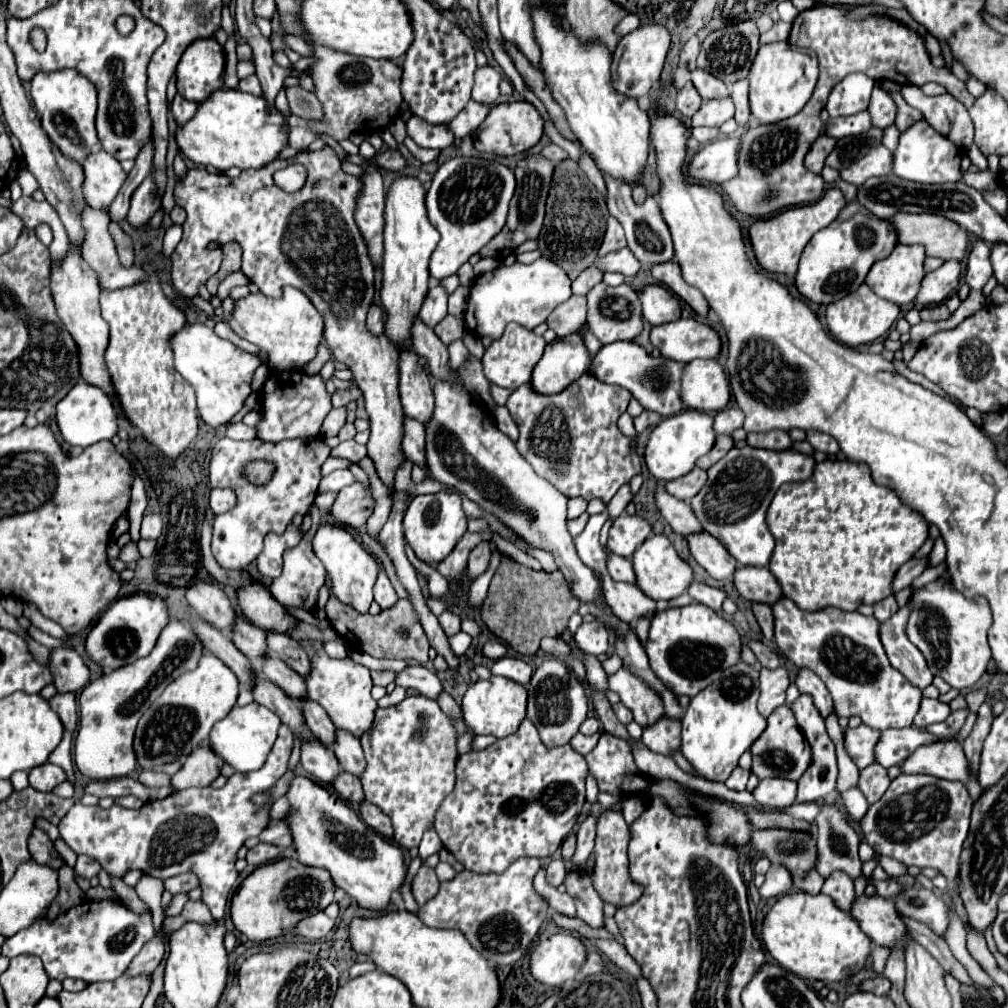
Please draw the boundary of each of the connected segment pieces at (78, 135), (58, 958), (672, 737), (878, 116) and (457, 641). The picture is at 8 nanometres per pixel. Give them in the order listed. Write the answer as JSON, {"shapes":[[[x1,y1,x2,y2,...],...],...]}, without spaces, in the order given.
{"shapes":[[[61,69,51,73,37,73,31,79,31,97,37,113,41,115,41,125,49,139,71,159,83,163,83,159,97,147,95,113,97,113,97,91,95,85,79,75,75,69]],[[103,899,103,901,83,901,81,905,61,913,53,923,41,919,31,927,9,937,1,949,5,957,35,955,43,961,43,967,51,979,63,981,67,977,83,979,87,983,111,981,123,975,141,951,141,947,155,935,151,911,135,913,125,903]],[[659,719,655,727,647,727,641,737,643,745,655,753,671,757,673,751,681,749,681,723,673,723,673,719]],[[879,87,873,89,871,93,871,103,867,107,869,115,871,115,871,125,885,129,895,121,895,103,893,99]],[[457,633,449,638,452,651,459,657,465,654,471,643,472,637,467,633]]]}

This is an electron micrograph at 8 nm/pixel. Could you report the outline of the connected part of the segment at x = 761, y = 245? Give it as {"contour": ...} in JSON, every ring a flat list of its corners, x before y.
{"contour":[[829,187,817,203,803,205,803,207,793,207,793,209,787,209,785,213,781,213,781,215,771,217,771,219,755,221,749,227,749,241,751,241,757,263,769,273,795,275,803,247,809,243,813,233,817,233,819,229,827,227,829,223,833,223,837,219,839,211,845,207,845,203,847,201,845,201,843,193,837,187]]}

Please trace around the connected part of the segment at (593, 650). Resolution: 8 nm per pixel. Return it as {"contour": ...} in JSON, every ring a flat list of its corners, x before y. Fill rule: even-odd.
{"contour":[[595,619,591,623,583,623,575,633,575,641,583,653,593,655,593,657,607,653,607,649,609,649,609,633,607,633,603,621,599,621,599,619]]}

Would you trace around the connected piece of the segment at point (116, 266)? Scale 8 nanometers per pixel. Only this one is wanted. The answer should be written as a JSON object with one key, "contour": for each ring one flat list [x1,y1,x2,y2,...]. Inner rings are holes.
{"contour":[[85,209,83,225,87,231,83,245,83,259,99,273,99,281,105,289,119,289,133,283,139,283,147,277,141,267,123,267,119,263,115,243,111,233,107,231,109,219,103,211]]}

